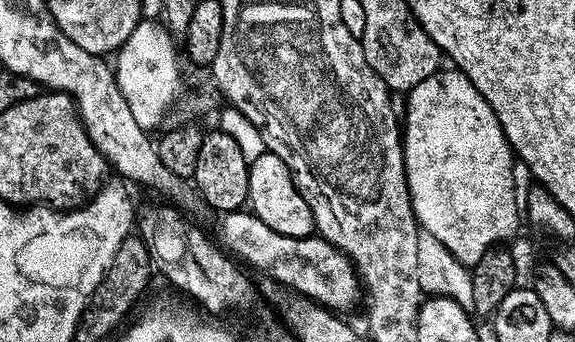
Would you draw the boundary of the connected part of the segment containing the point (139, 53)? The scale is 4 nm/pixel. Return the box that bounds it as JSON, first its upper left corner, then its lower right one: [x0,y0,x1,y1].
[115,18,184,131]

